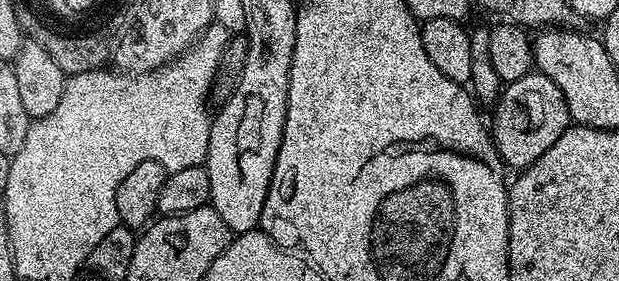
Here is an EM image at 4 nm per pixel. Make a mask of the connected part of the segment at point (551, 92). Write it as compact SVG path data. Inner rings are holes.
M530 73L519 77L519 81L508 84L502 90L493 111L491 134L497 146L497 155L506 168L530 167L559 137L571 126L567 101L563 101L563 93L559 93L559 85L551 81L551 77L540 73Z

